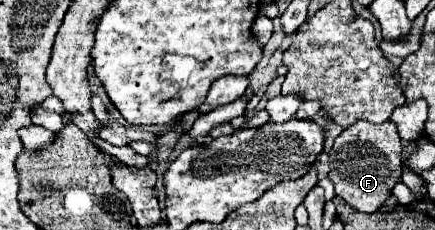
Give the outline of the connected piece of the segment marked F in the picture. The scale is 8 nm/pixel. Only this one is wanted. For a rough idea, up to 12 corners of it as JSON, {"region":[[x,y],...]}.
{"region":[[391,120],[335,138],[329,180],[359,212],[377,212],[401,180]]}

